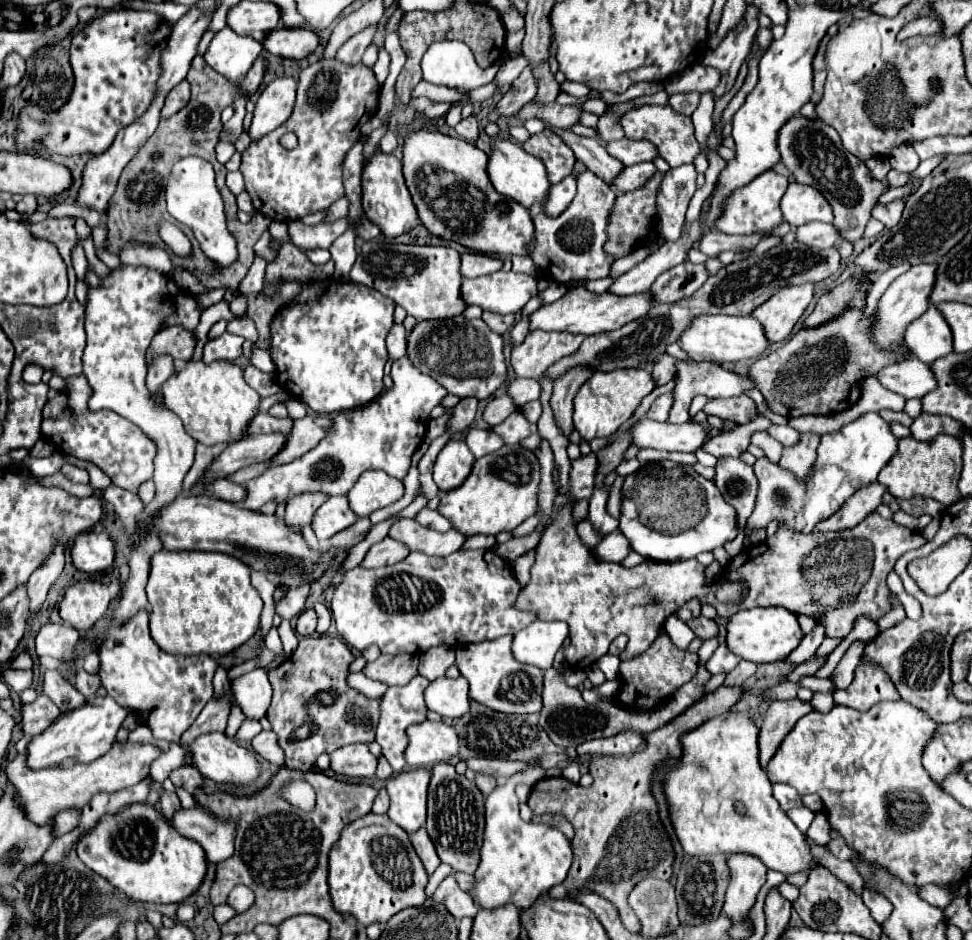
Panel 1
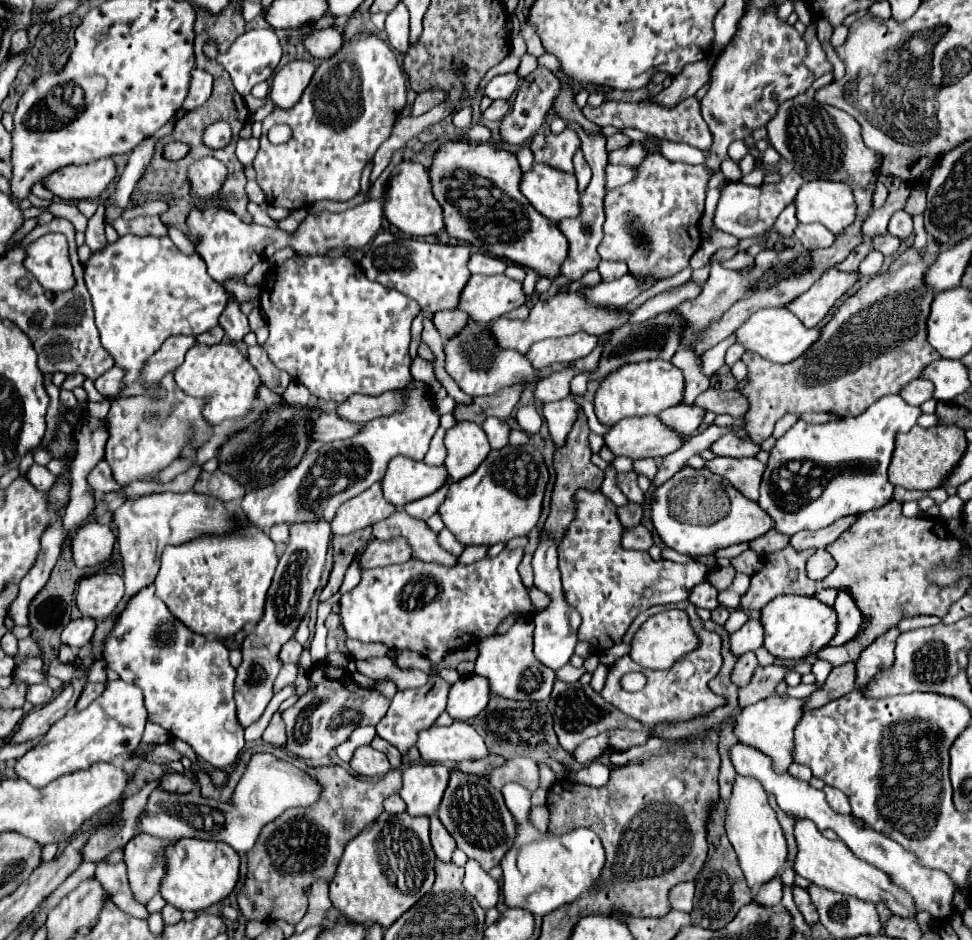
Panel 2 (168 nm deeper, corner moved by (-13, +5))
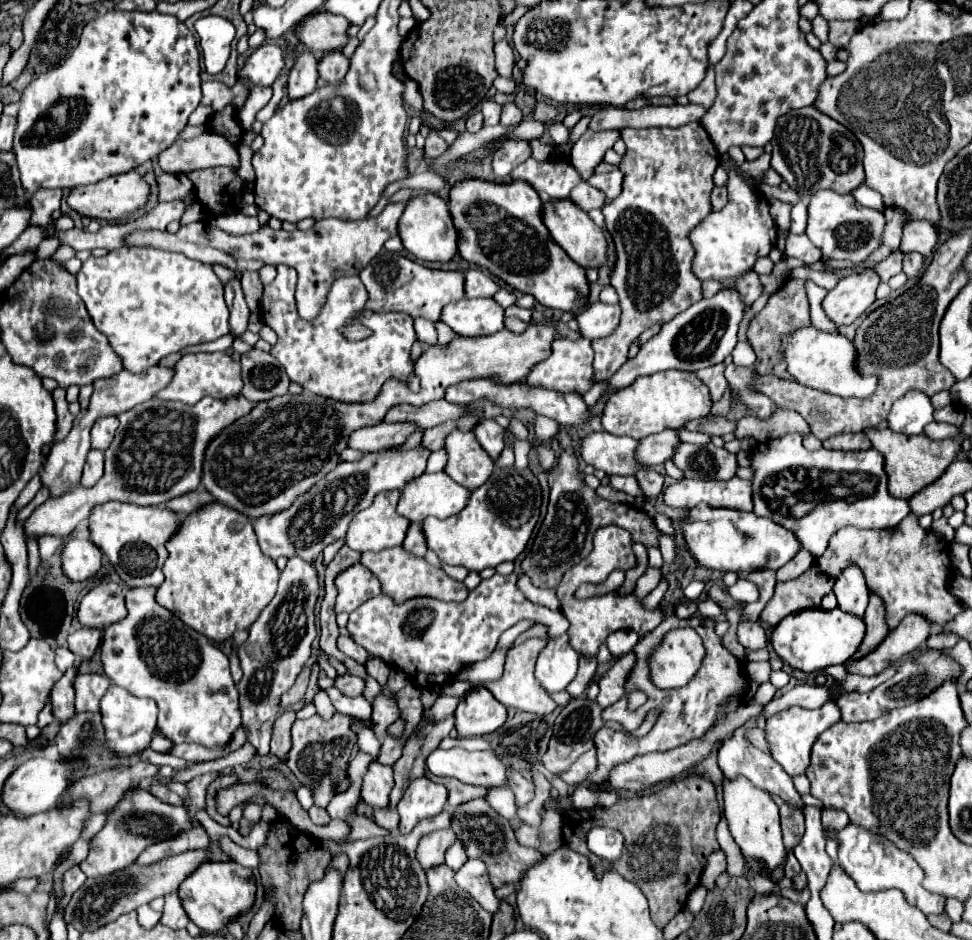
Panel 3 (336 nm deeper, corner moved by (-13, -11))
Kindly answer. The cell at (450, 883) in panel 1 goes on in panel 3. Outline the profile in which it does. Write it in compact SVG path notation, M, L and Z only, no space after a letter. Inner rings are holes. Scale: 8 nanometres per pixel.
M468 860L456 872L456 882L464 892L468 892L490 914L494 914L498 910L498 898L494 896L494 888L488 882L488 868L482 860Z

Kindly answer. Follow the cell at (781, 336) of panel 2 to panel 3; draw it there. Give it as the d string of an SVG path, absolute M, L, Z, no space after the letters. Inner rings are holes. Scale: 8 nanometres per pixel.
M800 328L782 338L782 350L788 364L788 372L798 384L824 390L842 398L868 398L876 392L878 376L862 374L856 368L856 346L842 334L826 334L816 328Z

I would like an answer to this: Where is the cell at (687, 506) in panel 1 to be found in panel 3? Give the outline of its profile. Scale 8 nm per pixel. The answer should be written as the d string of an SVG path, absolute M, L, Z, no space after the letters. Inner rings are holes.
M700 504L690 510L688 518L682 522L682 532L688 542L690 554L696 556L700 566L724 572L738 570L778 570L796 552L800 552L800 542L784 526L760 518L754 512L736 512L730 508L710 508Z

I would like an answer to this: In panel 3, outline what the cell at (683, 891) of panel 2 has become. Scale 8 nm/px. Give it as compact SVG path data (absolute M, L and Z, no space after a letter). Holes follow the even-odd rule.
M698 884L698 886L690 892L690 896L688 896L688 900L686 900L686 906L688 906L688 910L690 910L692 914L698 914L698 912L700 912L700 908L704 906L706 894L708 894L708 890L706 890L702 884Z

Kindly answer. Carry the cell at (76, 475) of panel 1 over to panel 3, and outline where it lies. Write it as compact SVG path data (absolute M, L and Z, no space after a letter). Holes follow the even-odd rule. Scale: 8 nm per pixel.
M104 416L98 418L92 426L92 448L96 450L106 450L112 442L112 436L118 428L118 420L116 416Z

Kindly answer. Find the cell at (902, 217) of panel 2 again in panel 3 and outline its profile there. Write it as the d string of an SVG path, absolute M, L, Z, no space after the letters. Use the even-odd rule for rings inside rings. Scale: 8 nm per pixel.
M916 252L906 254L906 258L904 258L904 274L910 280L914 280L914 278L920 278L922 272L924 272L924 258L920 254L916 254Z

